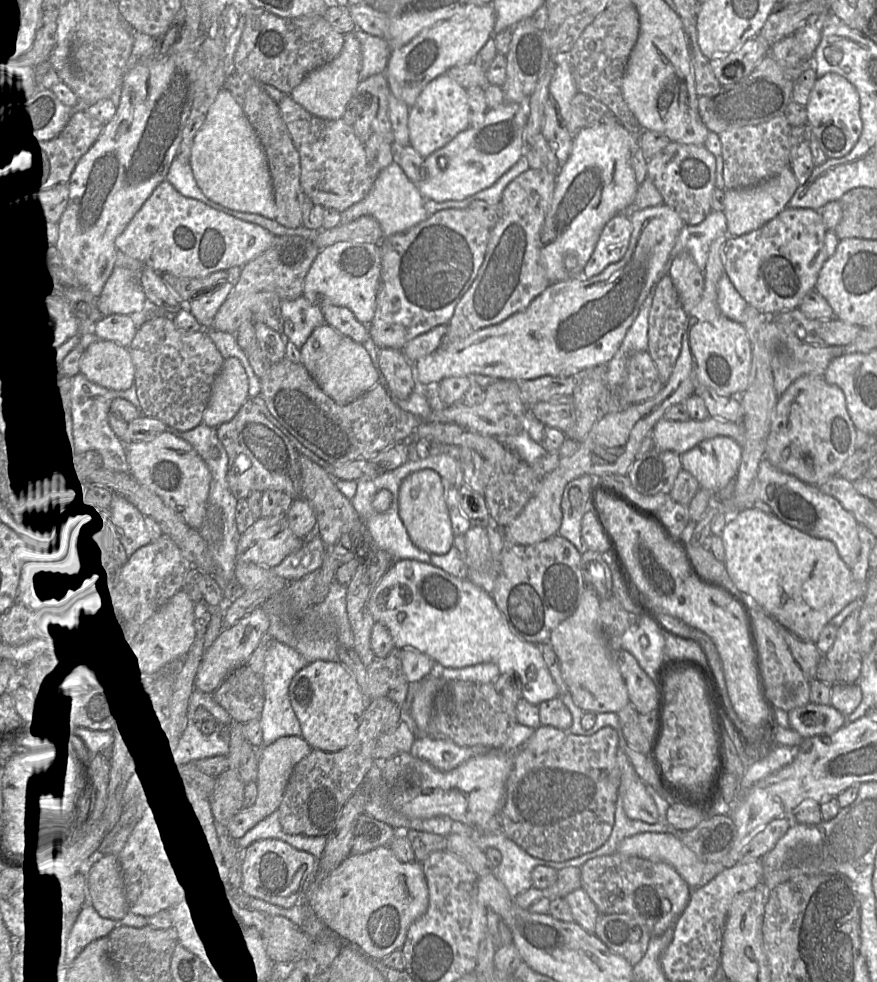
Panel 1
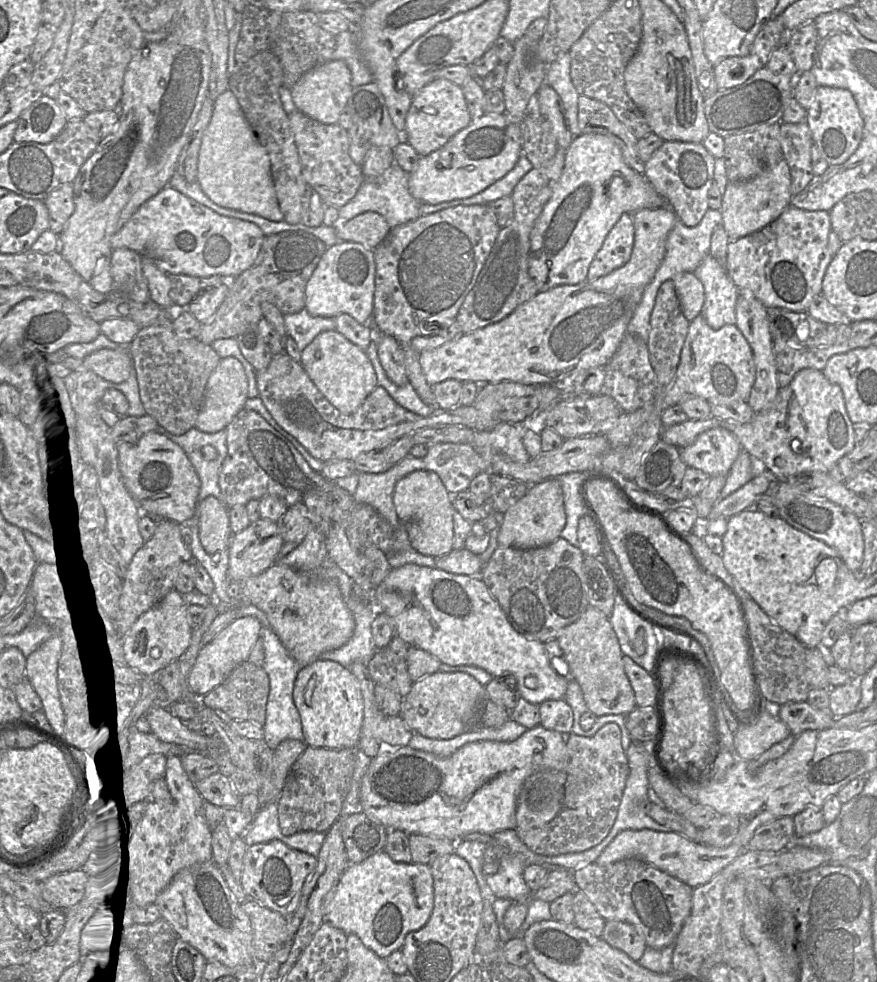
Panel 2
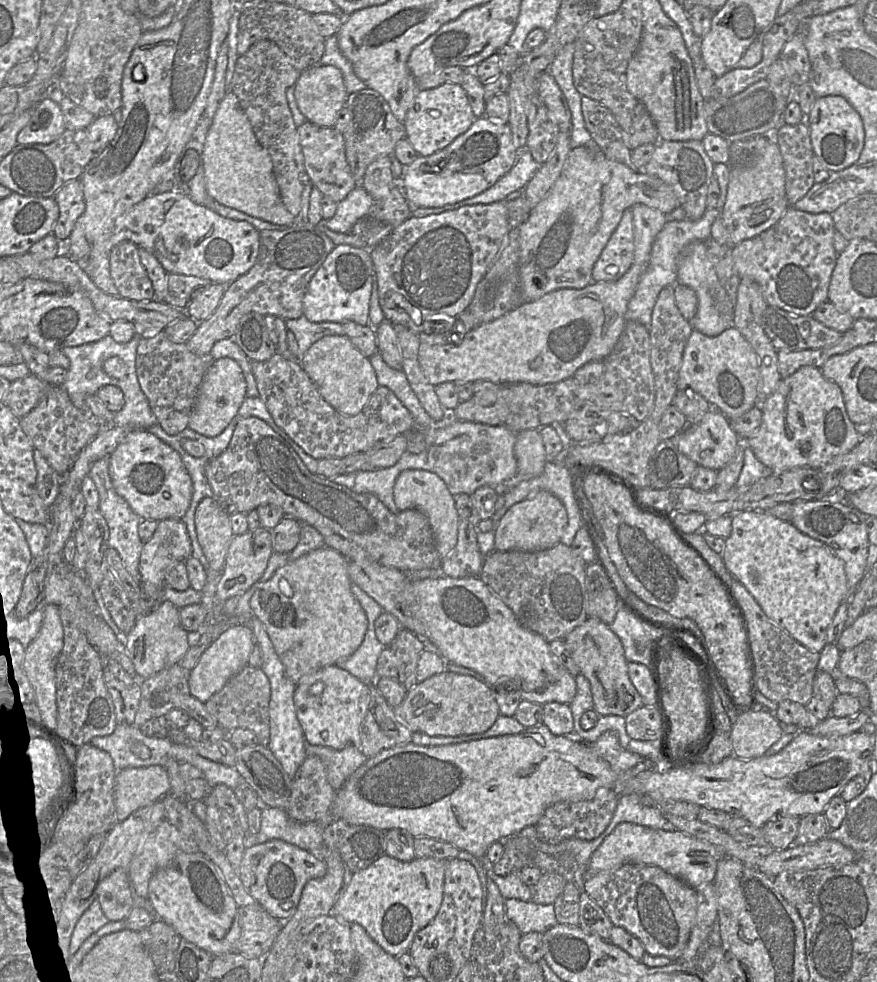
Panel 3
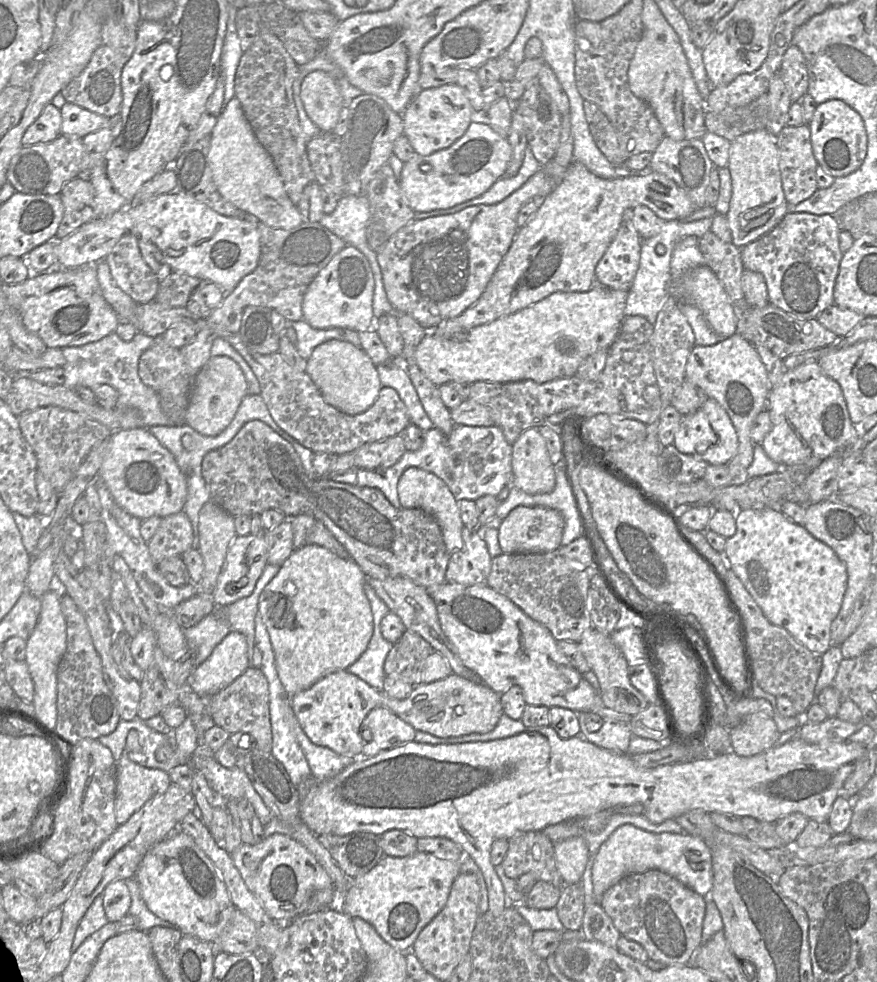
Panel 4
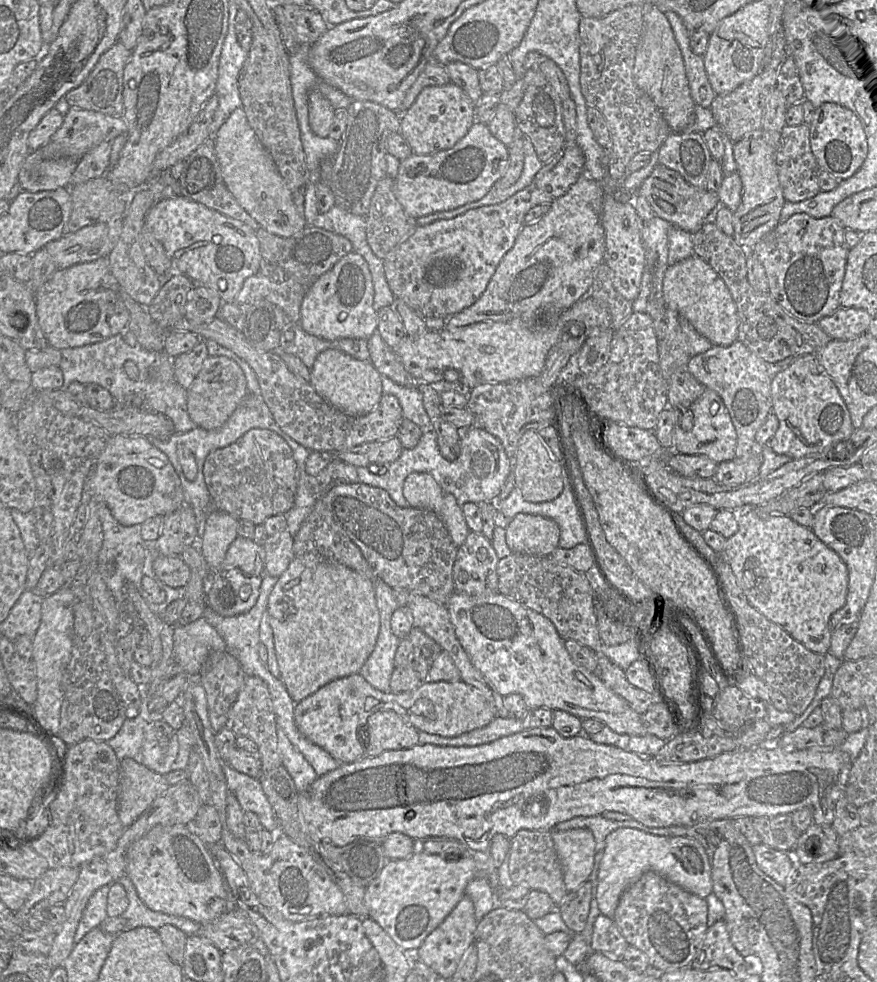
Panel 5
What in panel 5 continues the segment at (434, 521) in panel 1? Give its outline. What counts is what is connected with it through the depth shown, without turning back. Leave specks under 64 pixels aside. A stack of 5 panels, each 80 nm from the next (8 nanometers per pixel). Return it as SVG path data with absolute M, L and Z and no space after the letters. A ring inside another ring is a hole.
M410 473L403 484L403 495L410 507L431 510L439 516L457 547L464 543L470 529L462 508L454 495L444 490L433 476Z

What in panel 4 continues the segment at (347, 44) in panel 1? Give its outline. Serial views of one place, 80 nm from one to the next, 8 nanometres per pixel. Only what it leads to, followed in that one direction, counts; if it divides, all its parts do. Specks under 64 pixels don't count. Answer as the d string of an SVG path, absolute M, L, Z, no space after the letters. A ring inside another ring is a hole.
M321 70L309 73L302 82L300 97L311 121L322 132L331 132L345 106L335 77Z

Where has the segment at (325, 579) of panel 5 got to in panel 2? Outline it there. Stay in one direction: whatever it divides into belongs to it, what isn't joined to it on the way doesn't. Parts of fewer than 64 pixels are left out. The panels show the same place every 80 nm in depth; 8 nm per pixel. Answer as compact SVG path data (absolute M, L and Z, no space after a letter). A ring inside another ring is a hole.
M274 563L263 573L241 583L243 585L241 605L254 605L266 614L270 627L301 668L320 659L323 653L342 647L353 635L354 617L339 587L333 582L317 578L311 573L298 571L282 563Z

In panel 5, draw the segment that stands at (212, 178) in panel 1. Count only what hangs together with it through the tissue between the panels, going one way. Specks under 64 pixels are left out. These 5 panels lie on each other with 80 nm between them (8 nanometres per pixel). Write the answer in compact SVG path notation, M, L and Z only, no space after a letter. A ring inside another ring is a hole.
M242 107L235 109L218 130L215 138L215 151L227 188L261 227L272 234L282 237L291 237L304 229L307 223L298 213L290 189L280 174L272 156L257 138Z

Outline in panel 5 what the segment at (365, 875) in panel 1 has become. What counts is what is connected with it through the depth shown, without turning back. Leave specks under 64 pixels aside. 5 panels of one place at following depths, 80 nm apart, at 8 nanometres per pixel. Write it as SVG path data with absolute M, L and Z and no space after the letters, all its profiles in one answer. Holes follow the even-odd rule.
M419 848L404 859L388 860L378 876L365 887L365 904L369 910L369 918L373 919L410 958L425 937L432 932L452 911L459 900L465 895L468 883L482 877L475 860L465 855L459 859L447 859L435 854L423 852Z

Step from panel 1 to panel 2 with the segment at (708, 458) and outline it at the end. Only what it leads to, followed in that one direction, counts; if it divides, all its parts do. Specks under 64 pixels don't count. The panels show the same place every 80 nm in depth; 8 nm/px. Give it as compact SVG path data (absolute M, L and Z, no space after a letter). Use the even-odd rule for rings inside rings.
M723 427L707 430L689 446L679 448L680 458L688 467L699 469L710 477L727 476L741 451L742 447L734 435Z

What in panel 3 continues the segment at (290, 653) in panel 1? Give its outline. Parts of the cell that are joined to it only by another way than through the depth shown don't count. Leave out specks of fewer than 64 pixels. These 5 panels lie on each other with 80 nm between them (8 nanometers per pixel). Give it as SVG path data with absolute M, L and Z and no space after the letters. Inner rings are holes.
M254 615L250 620L250 627L253 631L255 642L257 642L261 648L261 669L267 675L270 681L270 740L267 747L271 750L273 755L281 763L284 770L292 779L295 776L298 768L303 764L304 760L308 756L305 748L306 740L302 726L297 718L293 700L296 684L287 677L284 666L274 649L266 628L257 616Z

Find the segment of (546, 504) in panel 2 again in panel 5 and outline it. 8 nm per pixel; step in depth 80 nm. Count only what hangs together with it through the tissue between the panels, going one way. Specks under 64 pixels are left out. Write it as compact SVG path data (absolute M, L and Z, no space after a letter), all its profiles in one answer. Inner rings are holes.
M518 513L505 531L512 553L548 556L559 547L559 525L544 516Z

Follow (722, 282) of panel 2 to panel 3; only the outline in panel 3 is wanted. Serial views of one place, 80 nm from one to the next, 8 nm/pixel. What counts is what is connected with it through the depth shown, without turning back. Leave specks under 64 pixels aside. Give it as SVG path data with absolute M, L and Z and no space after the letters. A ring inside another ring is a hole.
M704 241L691 242L681 253L677 268L677 282L696 293L698 308L695 316L689 321L691 327L700 333L714 337L733 326L733 305L720 284L715 267L709 259Z

